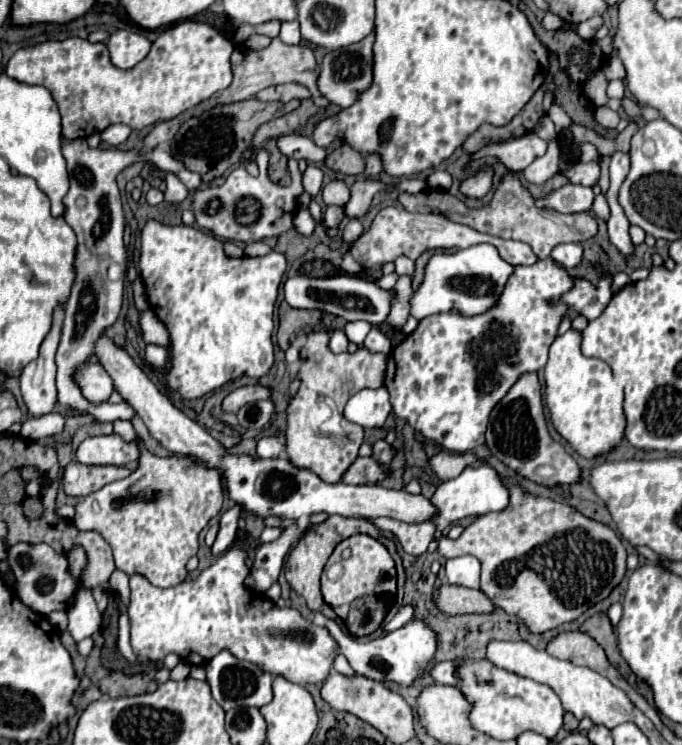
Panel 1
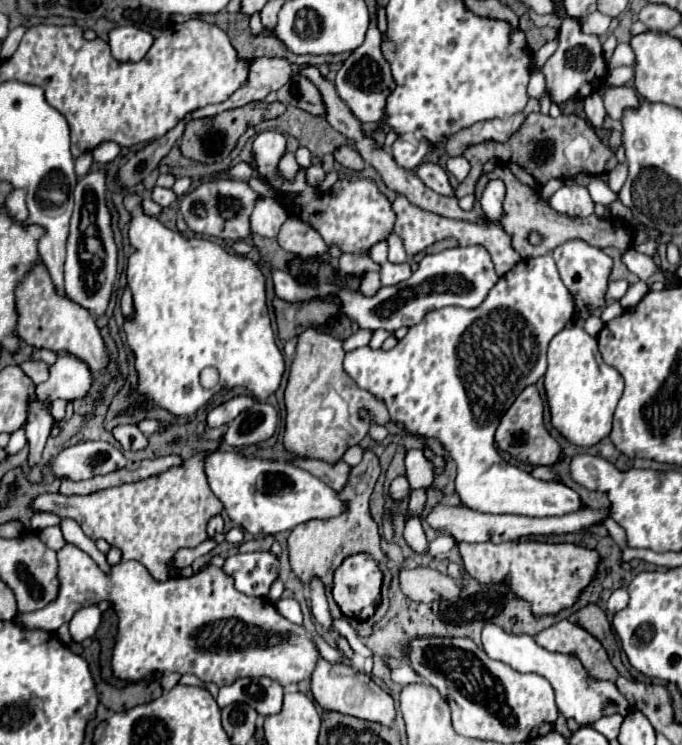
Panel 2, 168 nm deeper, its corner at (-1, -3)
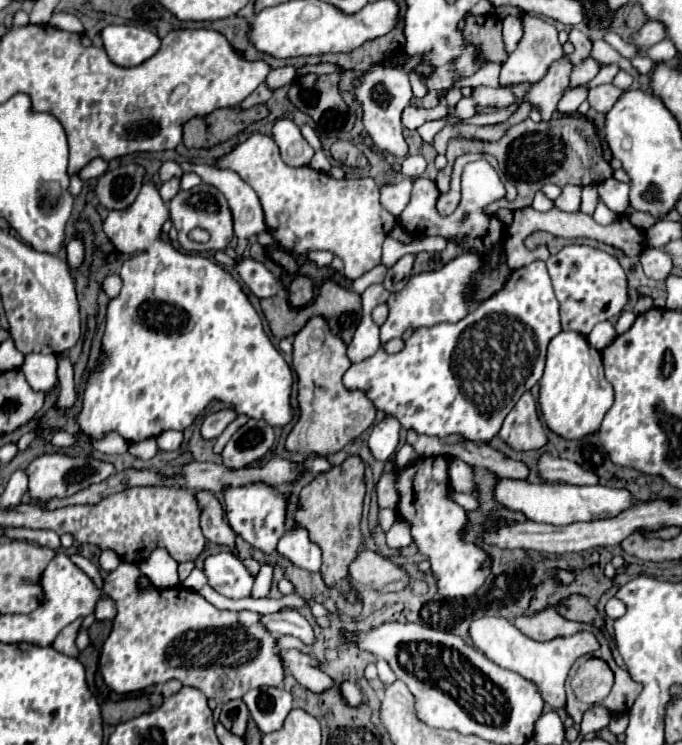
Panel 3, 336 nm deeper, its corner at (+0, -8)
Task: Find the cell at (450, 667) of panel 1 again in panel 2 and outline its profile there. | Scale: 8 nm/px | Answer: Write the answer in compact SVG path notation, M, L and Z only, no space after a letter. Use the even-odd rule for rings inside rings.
M389 659L387 663L389 663L391 671L393 671L393 681L397 681L401 685L421 683L421 677L417 677L417 673L413 673L413 669L409 669L407 663L399 663L397 659Z

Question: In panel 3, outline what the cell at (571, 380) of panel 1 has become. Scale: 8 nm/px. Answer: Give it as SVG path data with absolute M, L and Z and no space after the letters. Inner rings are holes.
M562 330L550 340L546 368L538 384L538 406L542 419L552 432L568 440L596 432L614 402L614 390L604 378L601 352L588 346L586 336L570 330Z

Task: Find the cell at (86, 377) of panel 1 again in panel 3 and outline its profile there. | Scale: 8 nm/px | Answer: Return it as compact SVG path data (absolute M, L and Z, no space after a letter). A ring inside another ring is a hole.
M24 354L24 364L20 366L28 384L40 392L52 392L56 376L56 356L54 354Z

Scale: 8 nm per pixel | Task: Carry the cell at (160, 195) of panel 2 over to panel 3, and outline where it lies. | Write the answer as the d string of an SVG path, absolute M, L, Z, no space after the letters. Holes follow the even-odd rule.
M172 178L160 186L160 196L164 202L170 202L180 190L180 178Z

